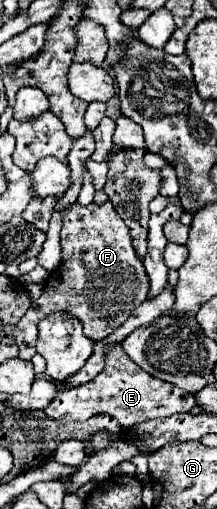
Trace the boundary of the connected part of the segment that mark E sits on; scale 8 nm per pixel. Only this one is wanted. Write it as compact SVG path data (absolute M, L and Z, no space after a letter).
M122 345L110 347L106 355L106 367L102 373L98 373L96 379L92 379L86 385L60 391L54 401L46 407L46 417L58 421L58 423L70 423L70 421L86 421L92 415L108 413L120 421L122 427L134 427L138 423L144 423L148 419L164 419L174 413L188 413L194 407L196 399L192 393L186 393L178 389L176 385L170 385L166 381L158 381L156 377L150 377L144 369L134 365L130 357L124 353Z

